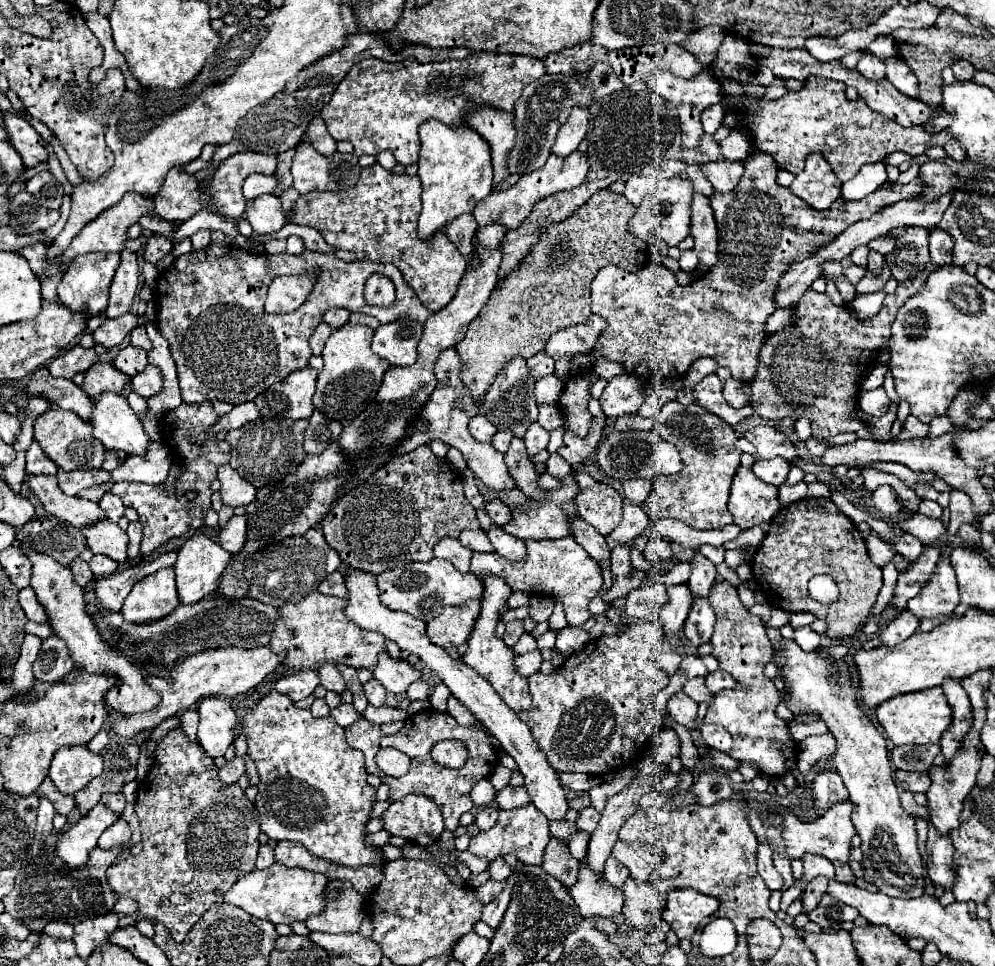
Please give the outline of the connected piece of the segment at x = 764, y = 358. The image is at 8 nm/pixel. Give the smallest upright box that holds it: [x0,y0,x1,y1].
[748,288,896,438]

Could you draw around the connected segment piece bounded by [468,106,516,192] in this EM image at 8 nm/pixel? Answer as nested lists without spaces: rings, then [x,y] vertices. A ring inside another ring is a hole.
[[[484,106],[482,110],[476,110],[468,118],[468,126],[478,132],[492,150],[492,166],[494,166],[494,192],[508,176],[508,154],[512,146],[516,144],[516,126],[512,114],[504,110],[496,110],[490,106]]]

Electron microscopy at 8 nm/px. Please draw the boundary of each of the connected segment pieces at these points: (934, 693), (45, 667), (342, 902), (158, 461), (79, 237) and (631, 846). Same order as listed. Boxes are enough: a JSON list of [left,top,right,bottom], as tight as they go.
[[876,688,952,746],[34,636,74,684],[308,880,364,934],[114,442,172,484],[62,192,154,260],[612,842,664,882]]

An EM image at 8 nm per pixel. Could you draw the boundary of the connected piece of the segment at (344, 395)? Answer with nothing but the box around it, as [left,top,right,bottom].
[312,324,390,424]

